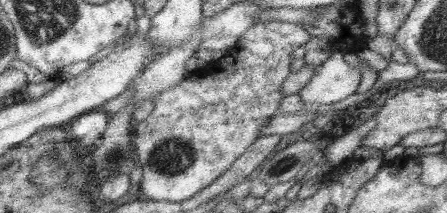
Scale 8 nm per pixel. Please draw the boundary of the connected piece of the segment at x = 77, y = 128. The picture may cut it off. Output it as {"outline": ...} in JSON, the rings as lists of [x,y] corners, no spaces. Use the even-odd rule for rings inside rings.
{"outline":[[[93,110],[79,117],[70,125],[69,135],[72,137],[72,143],[86,147],[96,143],[100,139],[108,124],[108,117],[101,110]]]}

